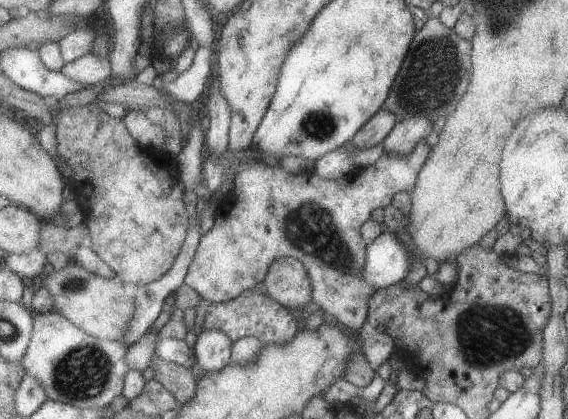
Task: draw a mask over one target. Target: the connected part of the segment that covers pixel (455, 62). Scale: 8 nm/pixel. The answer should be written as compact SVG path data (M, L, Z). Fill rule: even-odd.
M427 17L423 26L413 34L381 109L390 112L396 123L417 115L431 122L438 117L446 119L467 91L472 72L470 53L470 41L446 28L438 18Z

